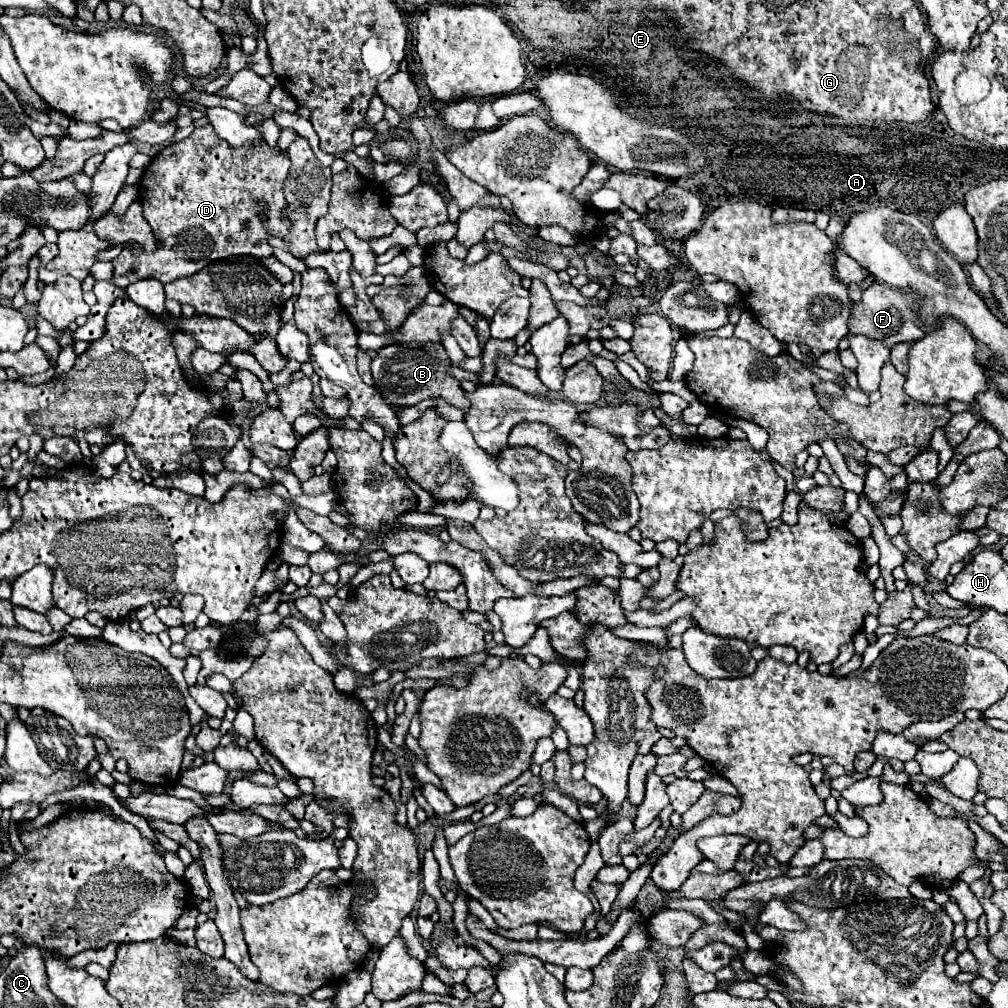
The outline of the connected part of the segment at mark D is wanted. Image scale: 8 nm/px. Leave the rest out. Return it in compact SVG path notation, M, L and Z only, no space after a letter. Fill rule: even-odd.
M207 124L203 128L195 128L193 134L189 138L185 138L183 142L177 142L177 144L171 144L167 146L163 152L159 152L159 156L155 156L151 160L151 164L143 170L143 178L139 182L139 202L143 204L143 216L147 218L147 222L151 224L153 232L155 232L155 238L161 240L161 244L157 244L157 250L153 254L133 254L133 244L129 248L125 248L119 258L113 260L115 264L115 272L113 272L113 284L117 284L119 288L127 288L129 284L137 282L137 280L143 280L143 278L157 278L161 282L171 282L171 280L177 280L177 278L187 278L187 276L193 276L195 272L199 272L201 268L205 268L209 262L215 262L215 260L223 260L223 258L233 258L233 256L253 256L253 258L265 258L265 256L271 256L273 254L273 248L267 244L267 238L265 234L273 234L281 240L285 240L285 236L289 234L289 220L285 220L281 216L283 208L285 208L285 194L283 194L283 182L285 182L285 176L289 174L289 158L285 154L281 154L279 150L271 148L269 144L266 143L266 146L260 146L260 152L247 152L247 148L233 148L229 146L225 140L221 140L213 128ZM257 200L265 200L269 204L269 208L265 210L269 222L267 226L263 226L263 222L257 218L257 212L261 208L257 208Z

